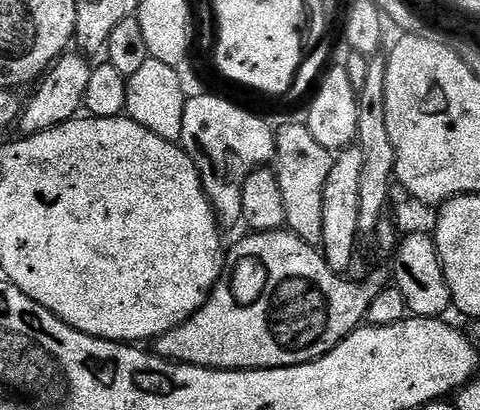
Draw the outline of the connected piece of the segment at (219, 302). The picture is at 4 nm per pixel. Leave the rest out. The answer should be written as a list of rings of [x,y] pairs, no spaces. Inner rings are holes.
[[[288,229],[249,232],[246,235],[242,242],[235,243],[230,250],[228,247],[223,258],[221,279],[213,285],[213,291],[209,293],[209,299],[205,301],[203,308],[199,308],[199,312],[195,312],[183,324],[171,328],[171,332],[162,334],[160,338],[156,339],[155,353],[158,358],[165,358],[169,362],[202,366],[212,370],[270,370],[271,368],[298,366],[304,362],[314,362],[319,356],[331,352],[331,348],[335,348],[335,344],[342,342],[351,331],[362,325],[366,321],[371,308],[371,300],[375,300],[375,296],[379,296],[379,292],[390,289],[393,280],[392,265],[385,264],[385,266],[379,267],[378,270],[371,271],[366,282],[348,282],[350,280],[348,277],[337,274],[329,267],[325,255],[321,253],[318,247],[309,246],[302,238],[297,238],[294,234],[289,233]]]

